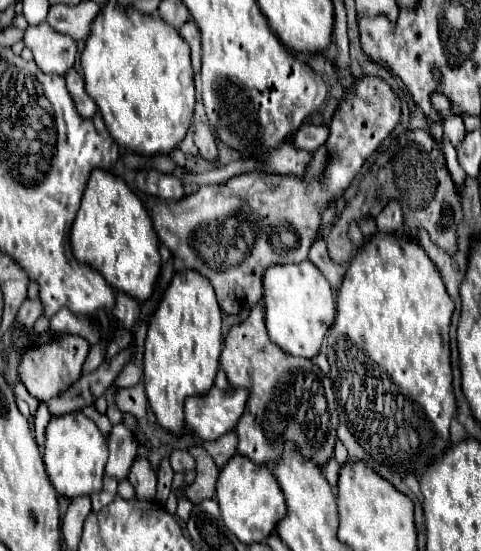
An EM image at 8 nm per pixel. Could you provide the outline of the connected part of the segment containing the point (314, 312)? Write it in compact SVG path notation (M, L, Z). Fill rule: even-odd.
M310 262L278 264L266 270L266 328L270 340L290 356L314 358L320 352L324 336L334 322L336 294L322 276L322 272Z

